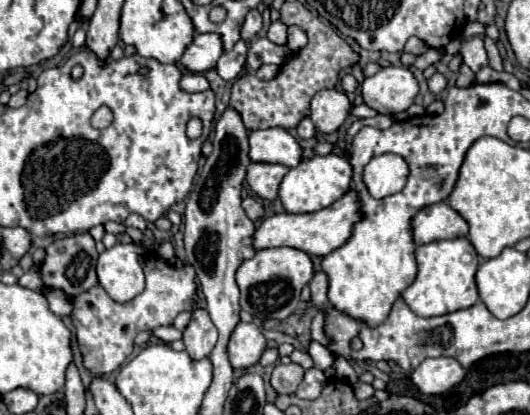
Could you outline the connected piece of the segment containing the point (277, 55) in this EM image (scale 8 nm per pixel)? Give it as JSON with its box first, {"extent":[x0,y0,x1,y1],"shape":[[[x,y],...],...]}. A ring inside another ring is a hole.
{"extent":[248,37,292,71],"shape":[[[258,37],[258,39],[254,39],[252,45],[250,45],[248,67],[256,71],[256,69],[258,69],[260,65],[264,65],[264,63],[284,65],[290,55],[292,55],[290,47],[286,47],[286,45],[276,45],[276,43],[272,43],[268,37]]]}

